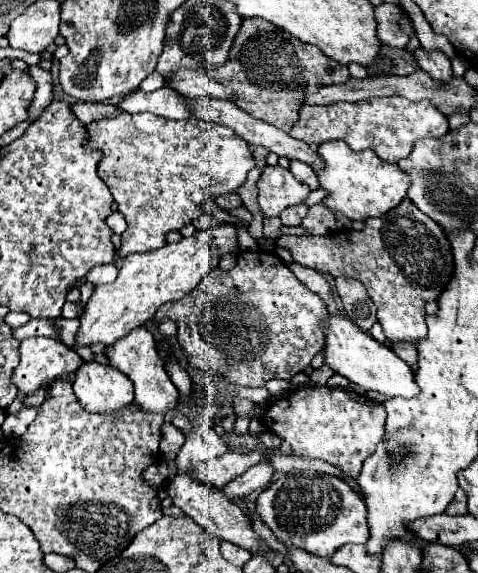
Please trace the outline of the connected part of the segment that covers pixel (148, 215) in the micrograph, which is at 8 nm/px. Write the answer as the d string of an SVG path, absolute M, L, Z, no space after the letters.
M120 113L84 127L84 147L102 153L98 177L108 185L128 229L122 235L122 245L116 251L114 261L90 269L88 275L74 283L76 289L84 283L98 287L114 281L118 257L164 247L168 231L178 231L200 217L200 205L204 201L236 193L246 181L246 173L254 167L254 157L242 137L230 131L230 127L202 119L174 121L152 113Z

